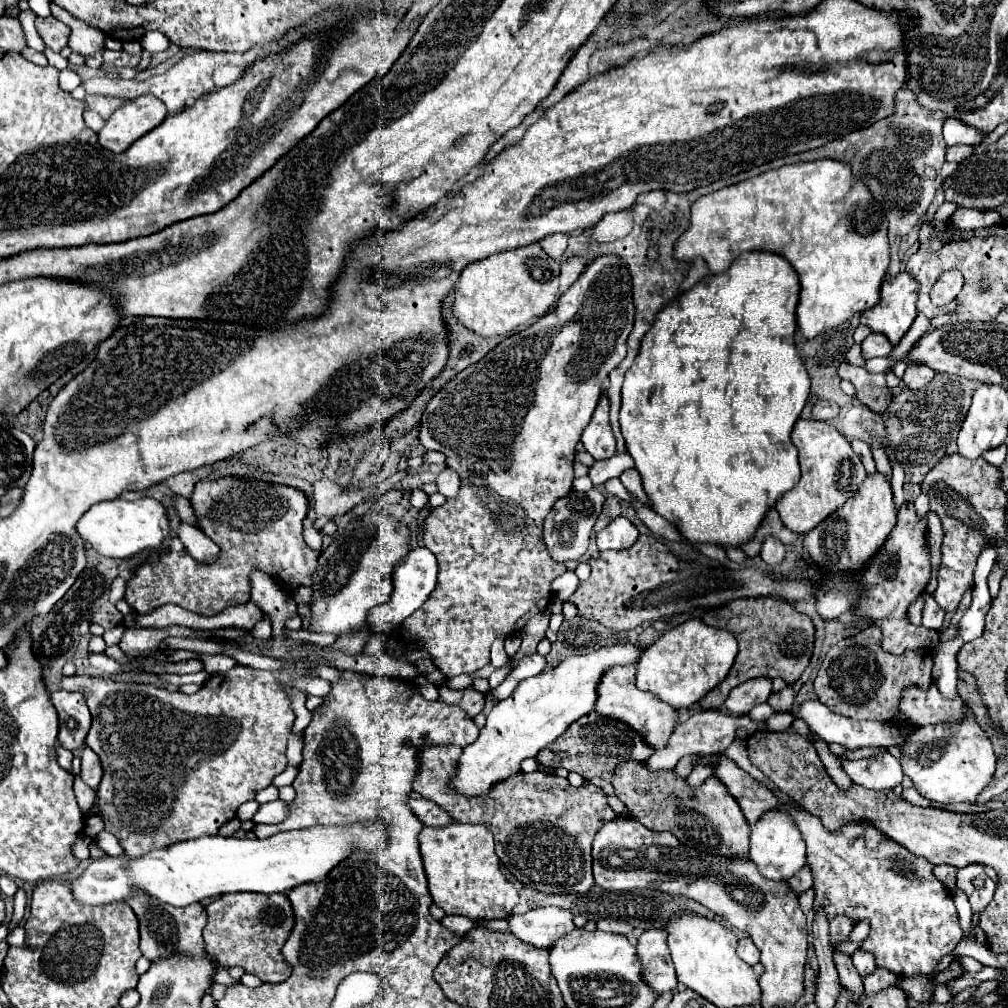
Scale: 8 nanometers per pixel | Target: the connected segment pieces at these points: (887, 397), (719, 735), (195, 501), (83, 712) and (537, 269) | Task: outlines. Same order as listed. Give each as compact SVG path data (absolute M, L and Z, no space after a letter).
M841 363L837 369L841 379L847 379L857 389L857 399L867 405L875 413L885 413L891 403L891 391L885 383L883 373L867 373L865 367L853 367L849 363Z
M705 709L705 711L697 711L695 715L691 715L685 723L681 723L679 727L673 729L669 741L665 743L663 749L659 749L657 753L653 753L649 759L647 759L647 767L651 771L659 771L659 769L673 769L677 765L679 759L683 759L685 755L693 755L693 753L721 753L723 749L727 749L733 741L735 741L735 729L737 727L743 727L747 729L749 733L753 731L763 731L767 729L765 723L753 723L749 717L741 715L737 719L717 711L717 709Z
M221 477L215 481L199 481L195 483L195 489L191 493L191 507L195 511L199 529L217 543L221 549L217 559L213 563L199 563L195 561L187 551L183 553L161 553L159 563L143 563L133 571L133 577L127 581L125 589L125 601L137 615L147 615L159 605L173 603L187 611L193 611L197 615L217 615L225 607L241 605L249 601L251 595L251 583L249 575L253 569L259 569L267 573L285 593L289 593L293 587L309 587L313 583L311 575L317 569L319 551L311 549L301 535L301 523L307 517L309 511L309 499L303 491L287 485L275 485L265 481L249 481L239 477Z
M55 691L51 693L51 701L59 713L61 747L69 751L81 749L91 727L91 713L85 703L85 697L69 691Z
M539 243L517 247L517 251L503 251L491 255L481 263L465 267L455 287L455 317L465 327L483 337L505 335L519 325L534 323L547 315L559 293L559 263L553 261Z

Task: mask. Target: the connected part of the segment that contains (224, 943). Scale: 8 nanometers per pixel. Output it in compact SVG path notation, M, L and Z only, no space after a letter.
M229 893L229 895L221 895L215 901L211 901L207 905L209 921L207 921L207 927L203 931L203 941L205 941L207 953L211 957L215 957L223 967L233 967L233 965L243 967L247 973L257 975L265 983L285 981L291 975L291 965L283 959L281 947L285 945L287 937L291 935L291 929L295 925L295 915L293 915L293 907L289 903L283 903L283 901L287 901L287 895L283 895L283 893L277 893L277 895Z

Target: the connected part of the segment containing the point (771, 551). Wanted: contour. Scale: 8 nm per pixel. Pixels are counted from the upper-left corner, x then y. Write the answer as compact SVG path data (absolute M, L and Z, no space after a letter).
M765 537L763 545L761 545L761 559L771 565L771 567L777 567L781 565L783 557L785 557L785 547L783 543L777 539L777 537Z

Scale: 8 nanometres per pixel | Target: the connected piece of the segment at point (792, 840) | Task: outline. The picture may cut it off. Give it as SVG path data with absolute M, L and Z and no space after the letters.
M771 809L751 825L749 857L759 871L769 879L791 879L805 865L805 841L795 825L795 819L785 809Z

